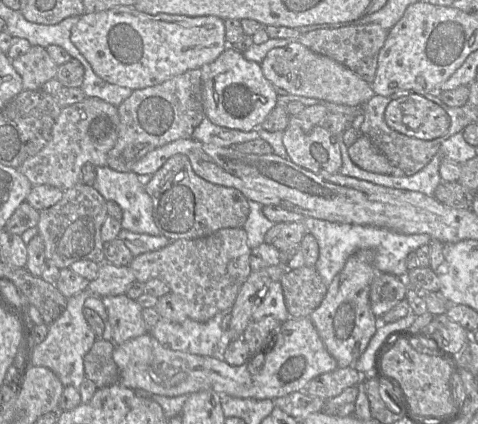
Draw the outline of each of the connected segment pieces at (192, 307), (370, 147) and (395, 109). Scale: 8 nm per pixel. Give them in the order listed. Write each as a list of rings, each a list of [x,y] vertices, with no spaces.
[[[223,228],[205,237],[171,241],[164,248],[134,257],[129,267],[138,282],[145,283],[150,279],[164,281],[170,292],[184,300],[189,318],[206,322],[220,312],[230,311],[240,287],[252,272],[251,251],[247,243],[247,233],[243,228]]]
[[[360,136],[355,143],[348,146],[348,155],[352,162],[363,170],[378,174],[394,174],[394,168],[387,157],[367,136]]]
[[[416,93],[392,99],[384,117],[392,129],[421,140],[442,136],[450,125],[450,118],[441,106]]]

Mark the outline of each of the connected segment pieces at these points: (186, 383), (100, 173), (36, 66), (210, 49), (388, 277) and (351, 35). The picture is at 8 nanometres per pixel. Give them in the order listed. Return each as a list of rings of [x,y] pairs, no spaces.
[[[290,317],[282,322],[273,348],[252,356],[249,362],[232,366],[212,356],[175,351],[163,346],[150,333],[115,345],[113,360],[119,370],[119,382],[132,390],[178,396],[212,389],[238,398],[271,399],[304,390],[314,377],[335,370],[335,358],[327,351],[309,317]]]
[[[107,166],[96,167],[96,179],[92,185],[106,201],[117,203],[123,210],[120,220],[122,229],[139,234],[161,235],[152,218],[151,198],[145,190],[145,184],[151,175],[137,175],[134,172],[119,172]]]
[[[31,46],[27,53],[11,60],[11,65],[20,75],[23,88],[32,91],[41,90],[47,81],[55,79],[58,68],[41,46]]]
[[[133,5],[83,14],[72,28],[70,39],[102,80],[131,90],[161,84],[188,70],[201,69],[213,62],[228,47],[222,18],[213,15],[190,17],[167,13],[151,15],[138,11]]]
[[[379,273],[370,286],[370,306],[376,317],[381,317],[406,298],[407,285],[389,273]]]
[[[379,24],[353,25],[339,29],[318,29],[301,33],[295,41],[303,44],[313,52],[328,56],[343,64],[364,81],[371,84],[375,79],[378,55],[383,47],[388,31]]]

